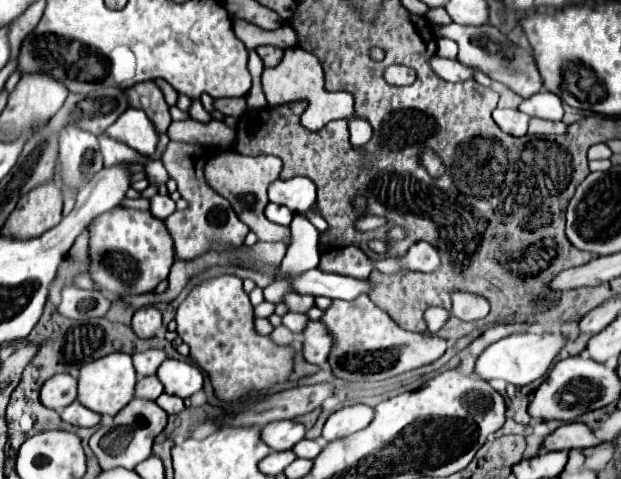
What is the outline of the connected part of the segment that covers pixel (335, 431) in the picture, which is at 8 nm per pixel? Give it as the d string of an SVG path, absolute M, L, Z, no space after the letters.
M365 404L347 406L333 412L327 418L321 436L325 438L325 442L333 442L333 440L339 440L339 438L345 438L363 430L371 420L373 420L373 408Z

